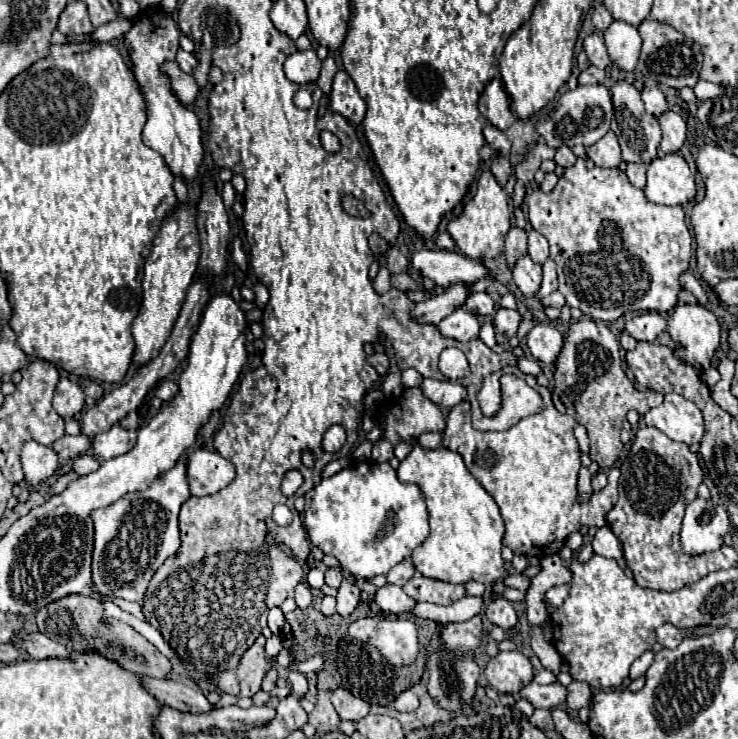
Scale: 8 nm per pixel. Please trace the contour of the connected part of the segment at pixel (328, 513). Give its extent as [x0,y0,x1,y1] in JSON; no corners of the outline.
[304,462,430,578]

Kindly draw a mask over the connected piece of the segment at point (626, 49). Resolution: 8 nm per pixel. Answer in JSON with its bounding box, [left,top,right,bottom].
[604,22,642,72]

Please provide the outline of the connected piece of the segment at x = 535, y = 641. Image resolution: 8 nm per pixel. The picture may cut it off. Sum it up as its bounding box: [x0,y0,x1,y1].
[530,626,562,676]

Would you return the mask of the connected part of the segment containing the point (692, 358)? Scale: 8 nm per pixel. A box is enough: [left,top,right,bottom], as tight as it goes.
[666,302,720,372]

